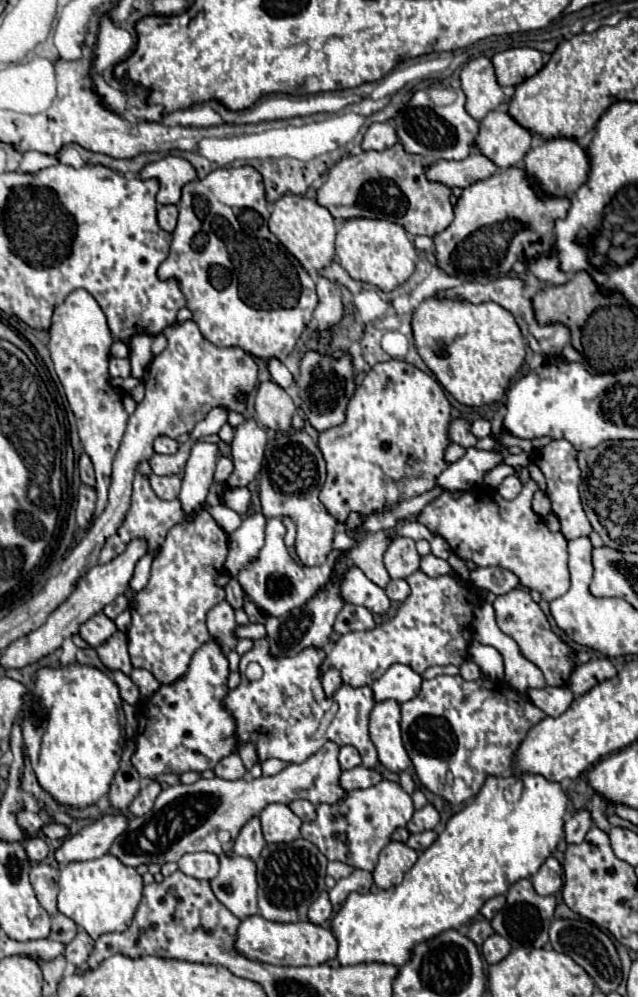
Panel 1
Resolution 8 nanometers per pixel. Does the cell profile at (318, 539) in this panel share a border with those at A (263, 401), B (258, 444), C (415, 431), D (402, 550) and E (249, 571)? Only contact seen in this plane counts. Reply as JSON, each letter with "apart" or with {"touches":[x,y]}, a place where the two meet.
{"A":{"touches":[279,431]},"B":{"touches":[264,455]},"C":{"touches":[322,484]},"D":"apart","E":{"touches":[315,565]}}

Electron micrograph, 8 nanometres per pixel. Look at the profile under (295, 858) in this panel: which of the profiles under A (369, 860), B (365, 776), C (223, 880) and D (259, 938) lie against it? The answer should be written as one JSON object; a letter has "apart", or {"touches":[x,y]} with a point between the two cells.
{"A":{"touches":[316,846]},"B":"apart","C":{"touches":[256,888]},"D":{"touches":[279,921]}}

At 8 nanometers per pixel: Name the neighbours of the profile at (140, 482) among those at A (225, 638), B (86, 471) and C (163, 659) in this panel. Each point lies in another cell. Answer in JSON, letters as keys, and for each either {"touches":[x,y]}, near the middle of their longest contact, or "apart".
{"A":"apart","B":"apart","C":{"touches":[167,531]}}

